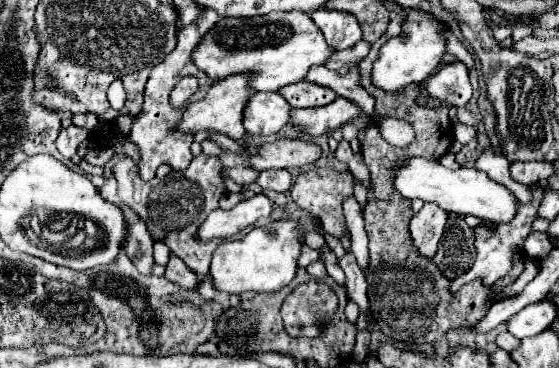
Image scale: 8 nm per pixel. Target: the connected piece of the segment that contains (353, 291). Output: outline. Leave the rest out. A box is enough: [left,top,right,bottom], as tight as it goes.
[338,236,370,316]

